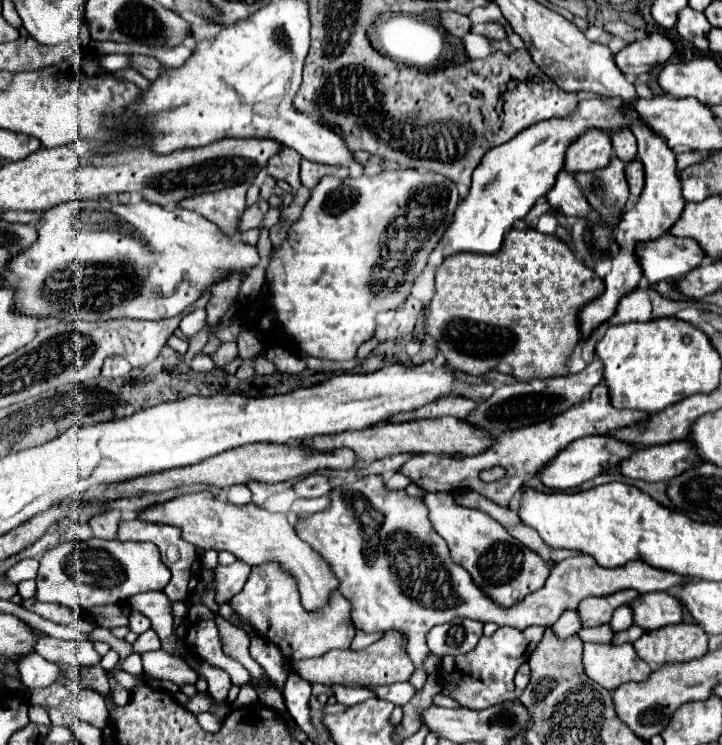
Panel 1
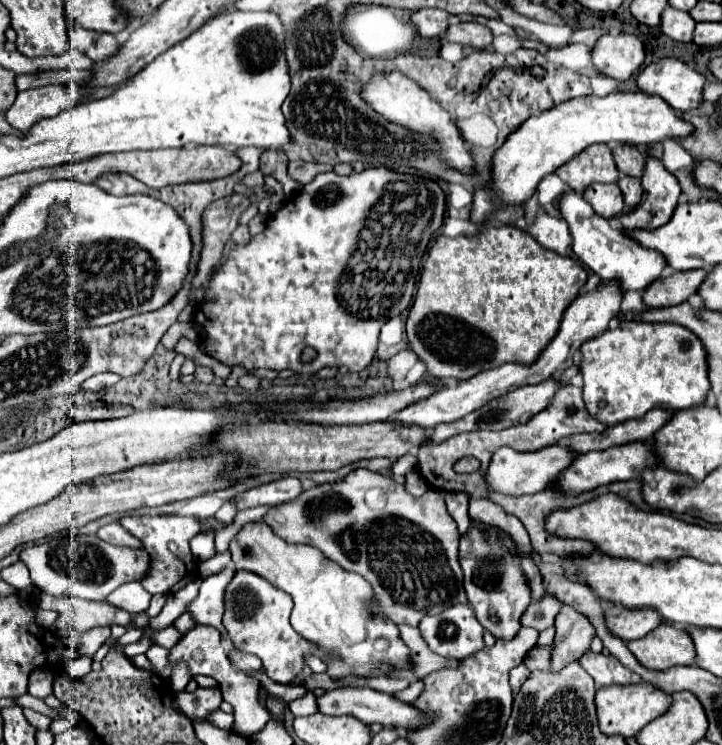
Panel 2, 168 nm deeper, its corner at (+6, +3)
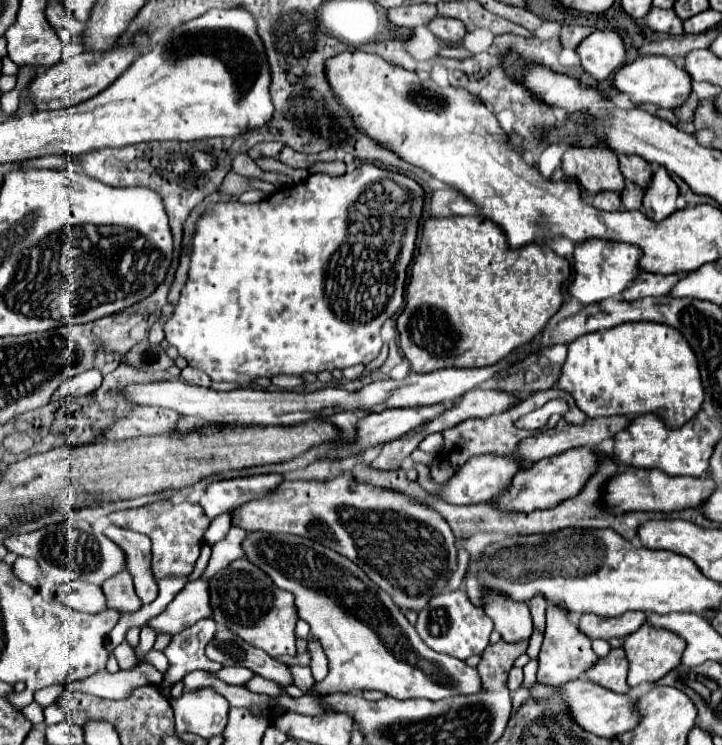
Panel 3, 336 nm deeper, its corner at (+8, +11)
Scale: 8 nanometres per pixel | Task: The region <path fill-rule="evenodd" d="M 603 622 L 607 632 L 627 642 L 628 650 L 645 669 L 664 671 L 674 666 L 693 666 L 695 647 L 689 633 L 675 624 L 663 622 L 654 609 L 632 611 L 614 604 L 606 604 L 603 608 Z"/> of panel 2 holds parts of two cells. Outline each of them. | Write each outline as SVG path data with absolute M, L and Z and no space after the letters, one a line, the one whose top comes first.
M606 604L603 608L603 622L607 632L619 640L630 642L648 635L663 621L651 608L632 611L614 604Z
M662 622L651 633L627 642L628 650L645 669L664 671L674 666L693 666L695 647L682 627Z

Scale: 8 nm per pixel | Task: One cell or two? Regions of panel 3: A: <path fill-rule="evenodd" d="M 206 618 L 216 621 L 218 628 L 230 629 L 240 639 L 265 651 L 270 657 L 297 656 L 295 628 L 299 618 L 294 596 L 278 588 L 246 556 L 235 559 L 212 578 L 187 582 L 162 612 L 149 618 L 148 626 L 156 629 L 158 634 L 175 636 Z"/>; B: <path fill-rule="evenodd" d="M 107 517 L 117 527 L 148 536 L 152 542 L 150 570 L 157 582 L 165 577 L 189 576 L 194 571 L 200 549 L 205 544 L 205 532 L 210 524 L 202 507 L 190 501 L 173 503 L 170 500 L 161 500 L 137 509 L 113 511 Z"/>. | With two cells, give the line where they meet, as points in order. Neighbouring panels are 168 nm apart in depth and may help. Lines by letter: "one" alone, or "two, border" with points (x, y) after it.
A: two, border (208, 579), (209, 598), (211, 617)
B: one

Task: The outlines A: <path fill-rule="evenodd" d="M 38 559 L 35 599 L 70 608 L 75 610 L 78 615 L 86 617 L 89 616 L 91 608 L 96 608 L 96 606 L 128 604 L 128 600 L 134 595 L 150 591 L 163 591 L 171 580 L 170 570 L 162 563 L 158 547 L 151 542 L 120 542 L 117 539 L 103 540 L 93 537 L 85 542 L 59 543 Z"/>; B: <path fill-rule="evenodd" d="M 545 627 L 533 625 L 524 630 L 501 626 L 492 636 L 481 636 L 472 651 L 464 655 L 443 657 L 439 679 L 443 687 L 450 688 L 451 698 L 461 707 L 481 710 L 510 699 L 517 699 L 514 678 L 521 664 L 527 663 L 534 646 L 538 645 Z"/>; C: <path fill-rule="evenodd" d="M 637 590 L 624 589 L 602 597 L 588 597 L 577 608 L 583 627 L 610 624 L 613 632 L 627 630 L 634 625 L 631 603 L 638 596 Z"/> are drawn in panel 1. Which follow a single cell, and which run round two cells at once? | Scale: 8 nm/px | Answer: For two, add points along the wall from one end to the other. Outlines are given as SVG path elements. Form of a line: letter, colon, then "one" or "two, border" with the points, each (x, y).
A: one
B: one
C: two, border (630, 603), (622, 603), (612, 613), (609, 623)

